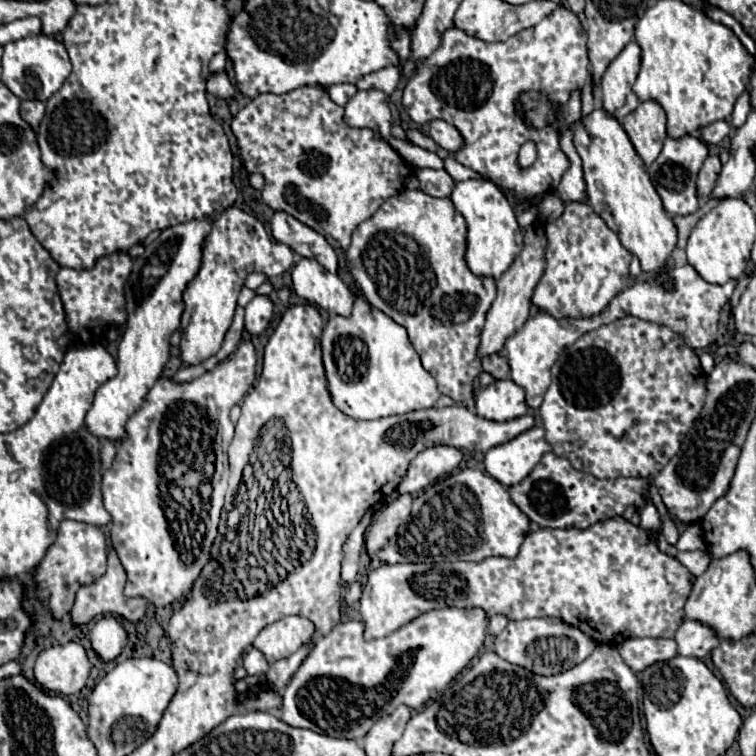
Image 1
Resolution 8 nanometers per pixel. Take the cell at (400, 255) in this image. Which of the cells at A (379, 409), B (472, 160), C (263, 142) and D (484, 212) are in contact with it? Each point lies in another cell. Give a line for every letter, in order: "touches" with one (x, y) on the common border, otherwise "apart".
A: touches (409, 340)
B: apart
C: touches (370, 216)
D: touches (465, 244)

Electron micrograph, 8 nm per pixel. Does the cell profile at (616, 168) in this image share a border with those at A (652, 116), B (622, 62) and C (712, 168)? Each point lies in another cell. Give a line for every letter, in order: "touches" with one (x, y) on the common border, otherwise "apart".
A: touches (633, 145)
B: touches (611, 114)
C: apart

